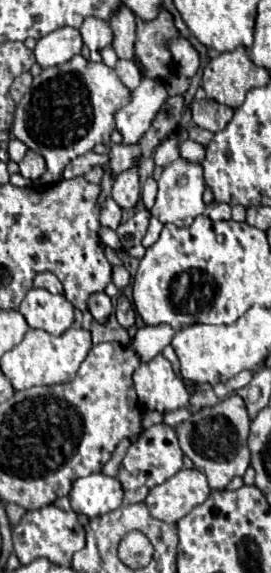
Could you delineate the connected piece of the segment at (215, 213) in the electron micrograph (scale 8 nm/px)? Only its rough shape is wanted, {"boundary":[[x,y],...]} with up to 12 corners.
{"boundary":[[209,204],[205,214],[211,220],[229,220],[227,204]]}

